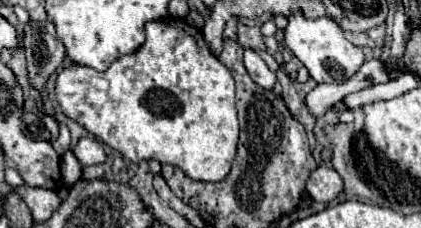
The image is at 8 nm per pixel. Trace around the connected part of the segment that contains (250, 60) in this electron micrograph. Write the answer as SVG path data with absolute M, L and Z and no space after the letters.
M245 49L243 63L245 63L247 73L251 75L251 79L253 79L257 85L261 85L261 87L265 87L265 89L273 89L277 77L275 77L275 73L269 71L269 67L265 65L265 61L263 61L253 49Z

